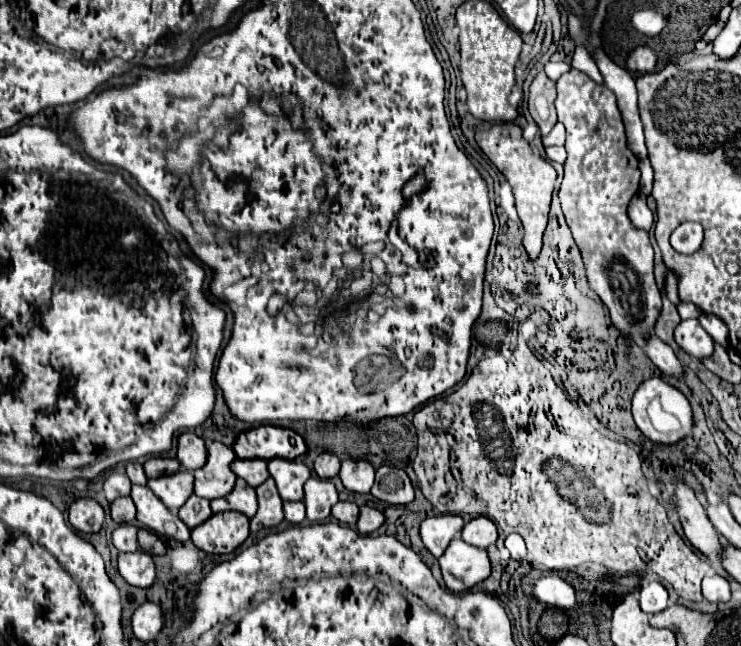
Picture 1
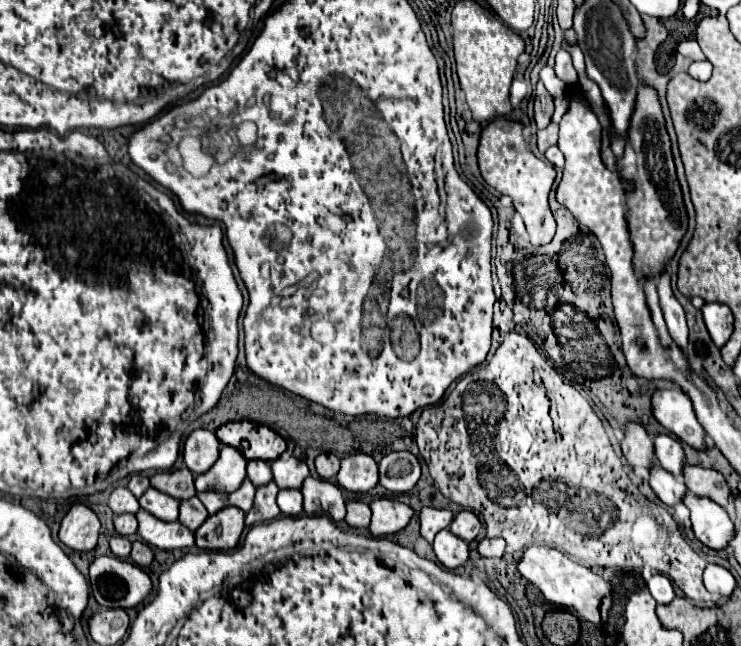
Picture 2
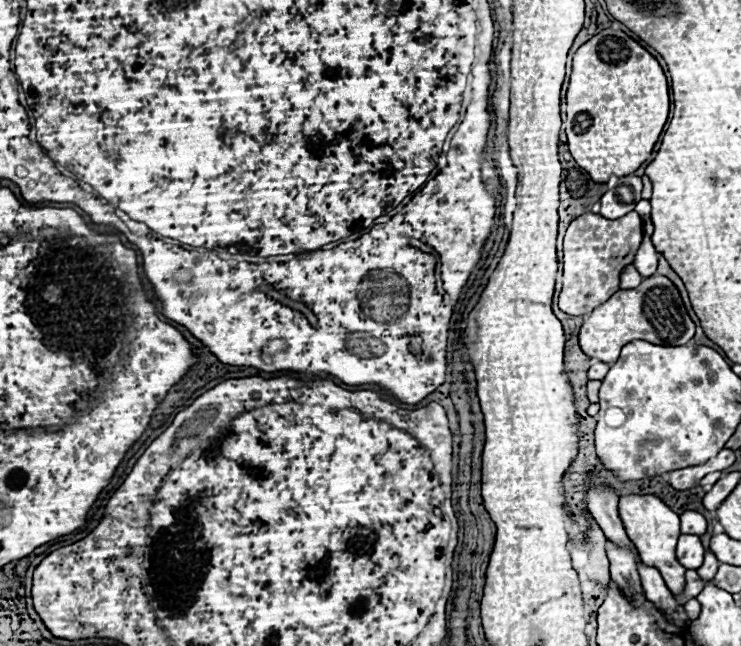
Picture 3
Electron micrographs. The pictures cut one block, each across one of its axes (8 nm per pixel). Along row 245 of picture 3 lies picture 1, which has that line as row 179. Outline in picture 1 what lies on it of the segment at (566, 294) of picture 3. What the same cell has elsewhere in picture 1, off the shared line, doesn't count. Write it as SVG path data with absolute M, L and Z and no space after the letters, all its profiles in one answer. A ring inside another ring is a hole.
M570 70L556 82L556 86L558 86L556 110L558 110L558 120L566 126L566 152L568 152L568 158L564 162L564 180L560 186L562 210L572 230L572 236L582 252L588 284L608 306L614 326L630 334L634 342L642 344L642 340L654 332L652 328L662 308L662 294L654 280L654 252L650 246L648 232L636 228L628 218L628 204L640 188L638 158L628 148L624 124L620 118L620 110L616 106L616 96L604 84L596 84L580 70Z

